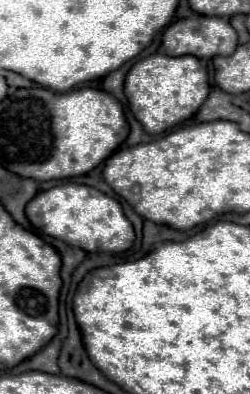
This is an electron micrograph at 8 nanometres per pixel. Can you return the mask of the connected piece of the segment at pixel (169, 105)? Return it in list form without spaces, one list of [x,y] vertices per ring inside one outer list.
[[[152,54],[136,62],[124,84],[124,94],[130,102],[130,110],[148,134],[162,134],[190,120],[208,98],[208,74],[206,68],[194,56],[164,56]]]

